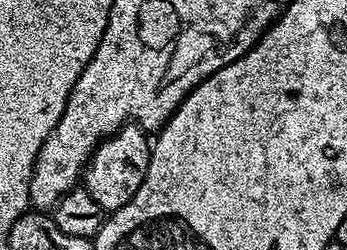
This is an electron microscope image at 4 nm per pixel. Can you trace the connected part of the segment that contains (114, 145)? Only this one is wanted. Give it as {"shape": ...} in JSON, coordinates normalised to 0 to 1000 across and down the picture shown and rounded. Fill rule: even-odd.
{"shape":[[[389,492],[354,500],[346,524],[314,548],[265,616],[236,696],[239,752],[271,780],[282,828],[303,844],[349,836],[386,796],[398,748],[409,748],[409,716],[421,716],[421,684],[432,668],[441,568],[429,536]]]}

